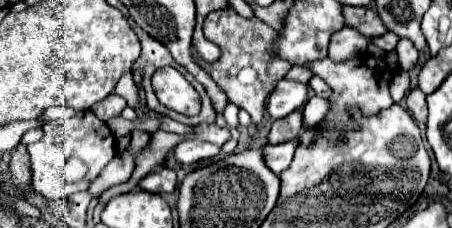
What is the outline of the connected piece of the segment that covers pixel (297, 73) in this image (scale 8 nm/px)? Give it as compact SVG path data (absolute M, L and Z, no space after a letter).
M292 66L292 70L286 74L288 80L294 80L294 82L300 82L300 84L308 84L312 72L306 70L304 66Z

